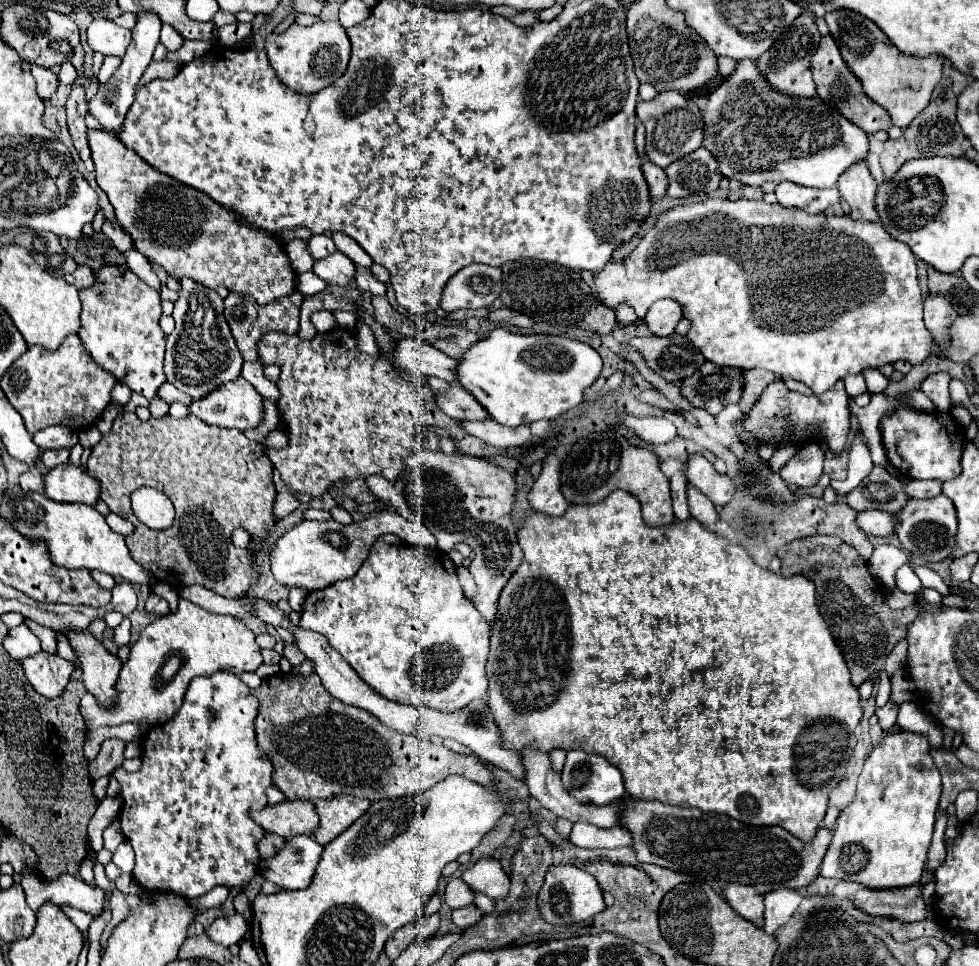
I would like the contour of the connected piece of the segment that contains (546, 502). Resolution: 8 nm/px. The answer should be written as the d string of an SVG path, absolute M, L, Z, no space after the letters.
M555 452L547 456L543 462L543 472L535 480L531 492L527 494L529 504L535 512L541 512L545 516L563 516L567 510L567 500L563 500L563 494L559 492L559 464Z

